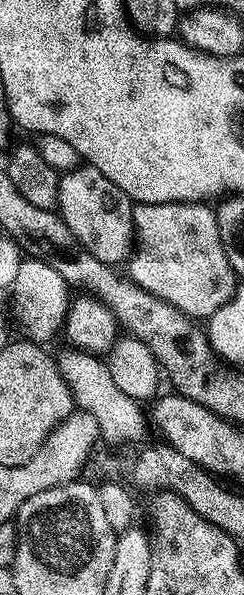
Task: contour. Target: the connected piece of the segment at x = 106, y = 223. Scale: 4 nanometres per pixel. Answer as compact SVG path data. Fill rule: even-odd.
M82 163L78 168L69 173L61 174L58 178L60 183L60 195L58 196L57 212L62 214L64 223L76 235L78 242L86 248L96 259L100 259L105 265L121 266L129 258L132 246L135 244L134 235L134 205L127 193L120 191L112 179L100 175L91 165Z

